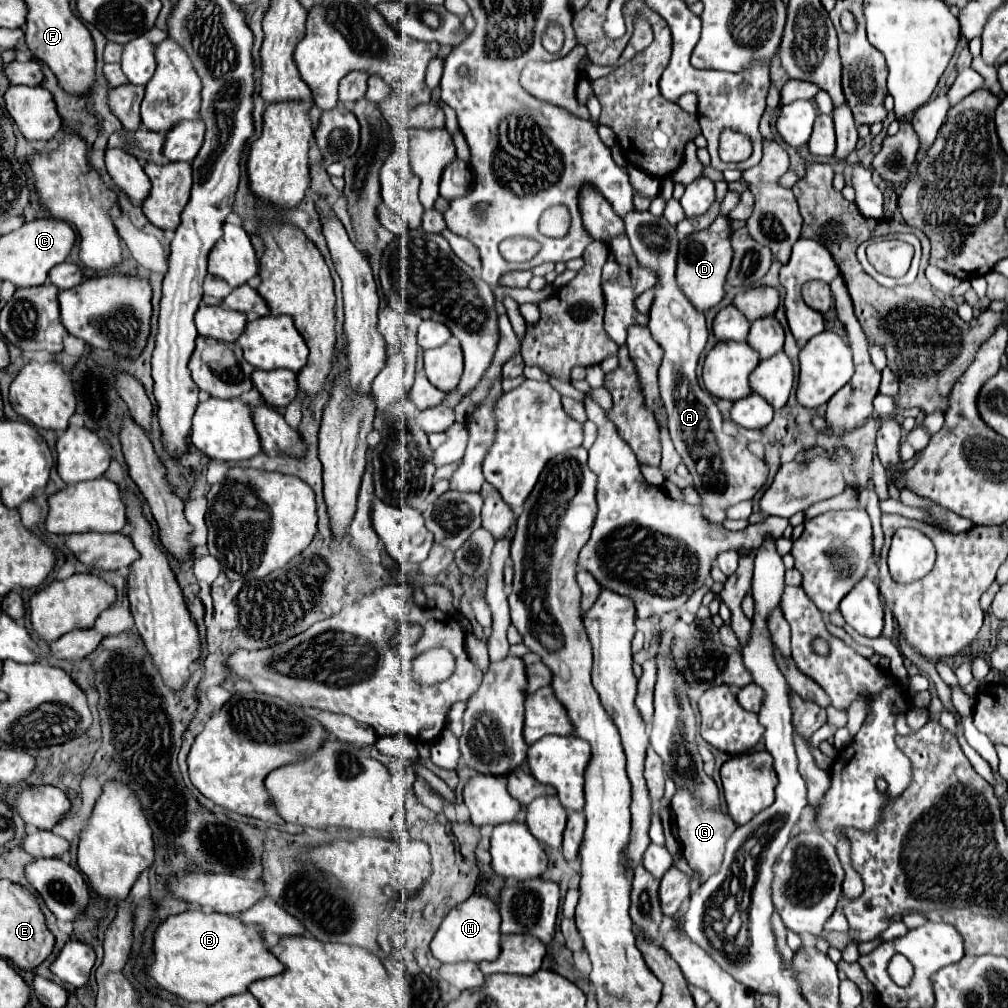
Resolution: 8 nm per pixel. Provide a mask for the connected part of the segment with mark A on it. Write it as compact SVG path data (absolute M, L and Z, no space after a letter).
M631 211L625 217L625 229L629 243L633 245L633 253L637 253L637 263L645 265L645 269L653 269L657 273L655 301L649 311L649 331L653 339L663 347L665 357L659 367L659 389L661 399L669 417L669 433L675 443L677 453L685 461L689 473L693 475L693 483L701 495L703 515L717 523L725 521L725 509L739 503L751 501L755 493L765 485L769 467L765 461L755 457L745 445L739 445L735 439L727 437L721 431L723 417L709 393L705 393L697 383L697 361L707 343L707 325L705 315L689 303L689 299L681 293L681 287L675 279L677 267L677 229L667 223L665 217L655 217L649 211Z

